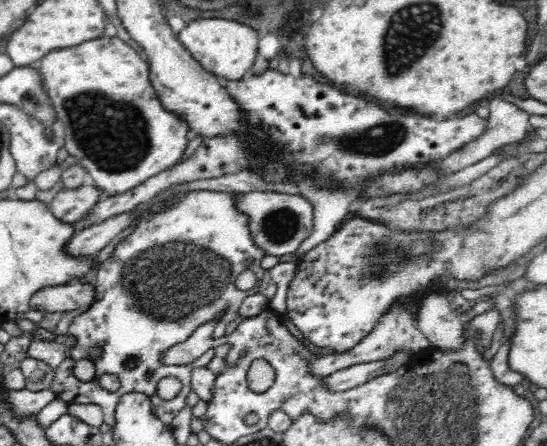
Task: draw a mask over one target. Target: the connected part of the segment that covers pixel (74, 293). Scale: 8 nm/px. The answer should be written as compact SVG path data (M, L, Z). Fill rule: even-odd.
M71 282L38 289L38 292L32 295L29 306L44 313L63 312L86 308L92 303L92 299L94 299L92 284Z

